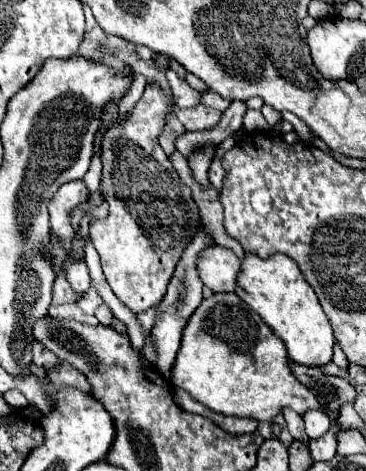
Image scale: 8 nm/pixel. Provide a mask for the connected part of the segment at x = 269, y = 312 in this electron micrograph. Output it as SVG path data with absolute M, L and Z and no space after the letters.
M245 254L237 276L235 294L255 310L273 334L285 344L289 358L305 366L323 366L333 356L333 328L301 270L285 254L273 254L261 260L255 254Z

